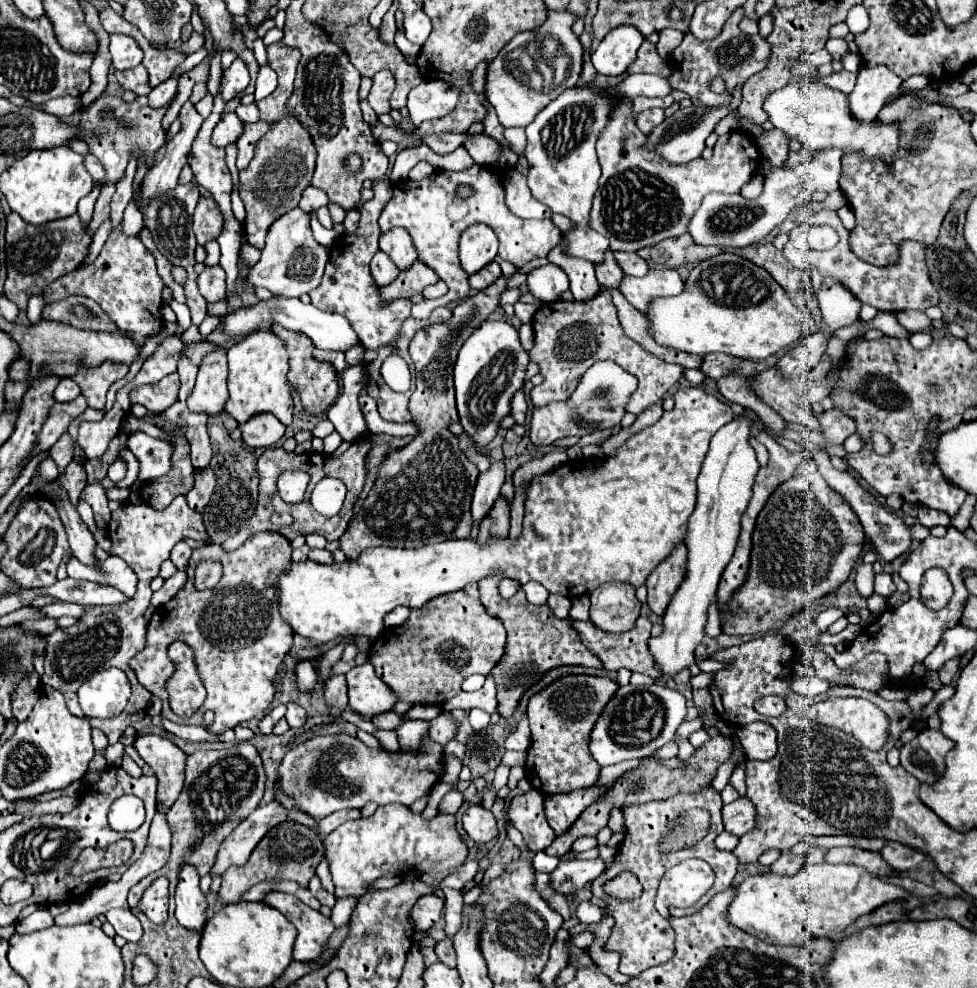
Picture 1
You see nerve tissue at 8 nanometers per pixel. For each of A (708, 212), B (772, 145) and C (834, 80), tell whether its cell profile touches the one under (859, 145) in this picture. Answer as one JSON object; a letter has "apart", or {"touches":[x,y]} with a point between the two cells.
{"A":{"touches":[831,146]},"B":{"touches":[782,132]},"C":{"touches":[832,87]}}

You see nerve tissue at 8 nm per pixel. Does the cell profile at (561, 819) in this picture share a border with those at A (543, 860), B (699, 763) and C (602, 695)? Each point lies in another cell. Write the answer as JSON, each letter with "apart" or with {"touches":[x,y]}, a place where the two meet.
{"A":"apart","B":{"touches":[580,814]},"C":{"touches":[571,790]}}

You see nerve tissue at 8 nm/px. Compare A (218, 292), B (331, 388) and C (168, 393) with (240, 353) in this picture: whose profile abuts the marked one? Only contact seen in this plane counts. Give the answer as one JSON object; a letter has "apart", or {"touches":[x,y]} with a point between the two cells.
{"A":"apart","B":{"touches":[287,355]},"C":"apart"}

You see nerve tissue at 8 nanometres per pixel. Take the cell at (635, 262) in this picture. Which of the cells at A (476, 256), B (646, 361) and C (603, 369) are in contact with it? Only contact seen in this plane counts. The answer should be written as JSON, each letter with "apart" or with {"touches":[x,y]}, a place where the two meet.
{"A":"apart","B":"apart","C":"apart"}

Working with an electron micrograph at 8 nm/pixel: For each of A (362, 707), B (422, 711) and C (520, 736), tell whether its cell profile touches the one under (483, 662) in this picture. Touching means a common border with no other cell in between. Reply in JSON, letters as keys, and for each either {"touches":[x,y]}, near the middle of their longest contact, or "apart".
{"A":{"touches":[383,681]},"B":{"touches":[425,702]},"C":"apart"}

